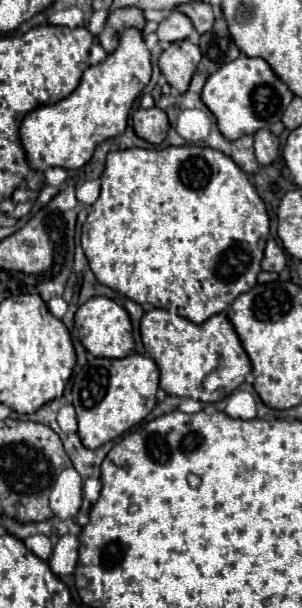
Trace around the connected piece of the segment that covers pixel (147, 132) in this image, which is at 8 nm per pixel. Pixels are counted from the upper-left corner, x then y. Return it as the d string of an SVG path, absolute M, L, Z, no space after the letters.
M159 107L137 109L133 113L133 129L141 139L153 145L159 145L167 137L169 121L167 121L167 115Z

